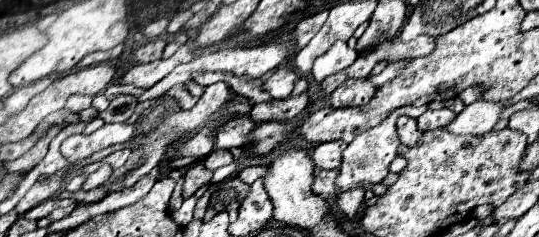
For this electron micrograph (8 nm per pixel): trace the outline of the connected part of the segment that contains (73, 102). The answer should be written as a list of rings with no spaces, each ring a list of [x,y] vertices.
[[[73,93],[67,103],[65,103],[65,109],[71,111],[71,113],[79,113],[89,107],[91,107],[91,101],[93,101],[93,95],[83,95],[83,93]]]

